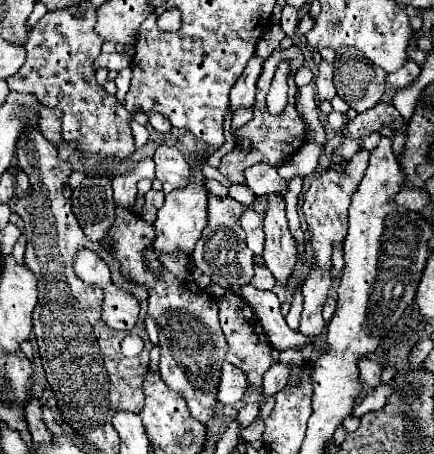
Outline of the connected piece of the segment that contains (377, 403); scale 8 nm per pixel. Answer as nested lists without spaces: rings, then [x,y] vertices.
[[[382,384],[382,386],[378,386],[378,388],[374,388],[372,394],[368,394],[360,404],[354,406],[352,416],[354,416],[354,418],[360,418],[360,416],[364,416],[364,414],[370,412],[370,410],[382,408],[382,406],[386,404],[386,400],[388,400],[388,394],[392,394],[390,384]]]

